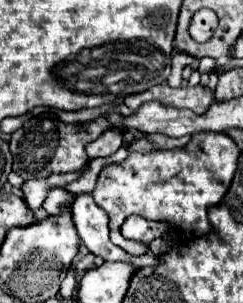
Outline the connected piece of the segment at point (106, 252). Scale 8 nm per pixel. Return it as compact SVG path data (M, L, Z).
M77 194L73 208L71 208L71 214L73 214L77 234L79 234L81 242L89 248L89 252L101 256L103 260L127 262L127 264L133 264L137 268L143 268L145 264L155 264L153 254L131 256L123 248L117 248L115 244L111 244L109 228L107 228L109 216L103 208L99 208L95 204L91 194Z

